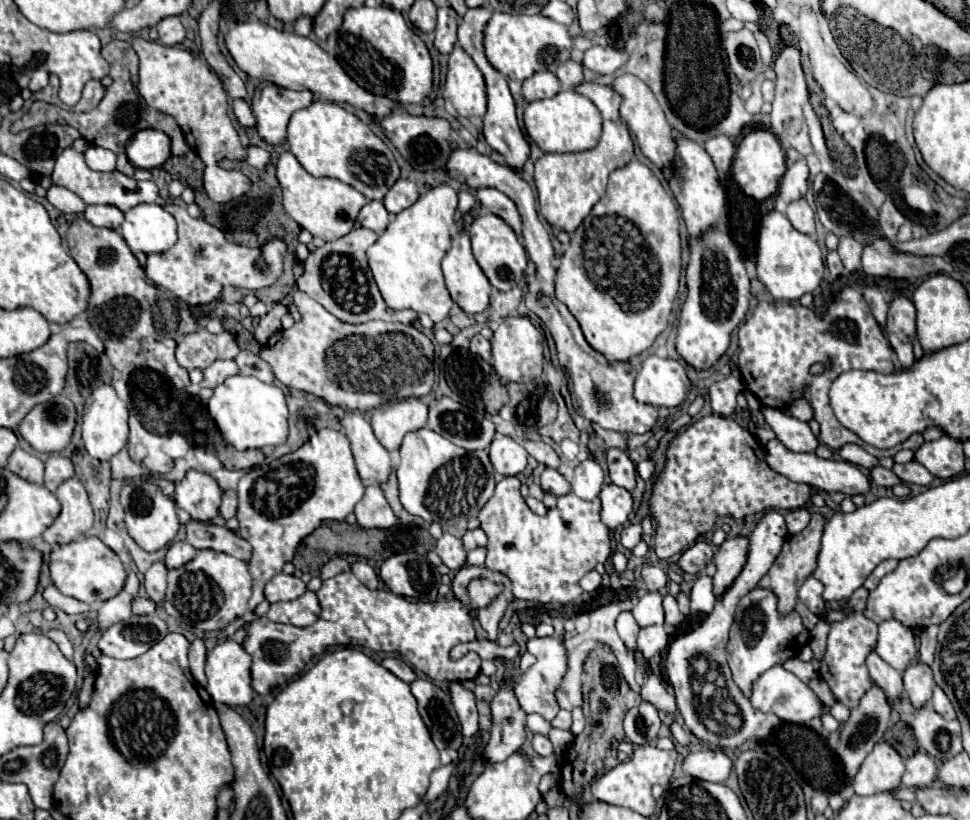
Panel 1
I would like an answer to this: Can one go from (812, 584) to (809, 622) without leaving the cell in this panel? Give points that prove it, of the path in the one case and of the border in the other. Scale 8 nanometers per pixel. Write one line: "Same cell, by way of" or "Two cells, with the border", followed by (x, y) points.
Two cells, with the border (799, 601), (802, 604), (804, 604), (804, 606), (806, 606), (806, 608), (808, 608), (808, 610), (812, 612), (812, 614), (821, 617)

